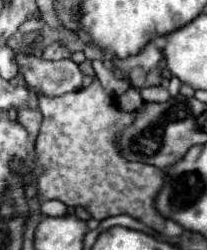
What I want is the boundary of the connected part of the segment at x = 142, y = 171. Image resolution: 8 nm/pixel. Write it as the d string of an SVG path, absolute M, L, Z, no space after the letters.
M98 80L84 90L58 98L40 96L38 104L44 114L38 134L38 202L60 200L72 208L82 206L96 220L128 214L152 230L162 232L164 218L152 206L152 200L162 186L164 172L148 164L122 160L116 148L118 132L132 124L134 114L118 110Z

